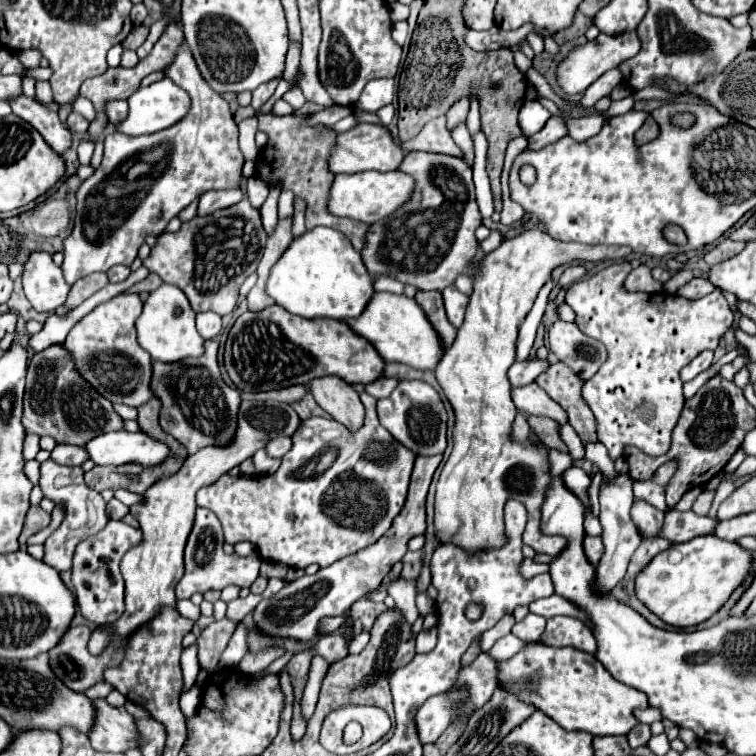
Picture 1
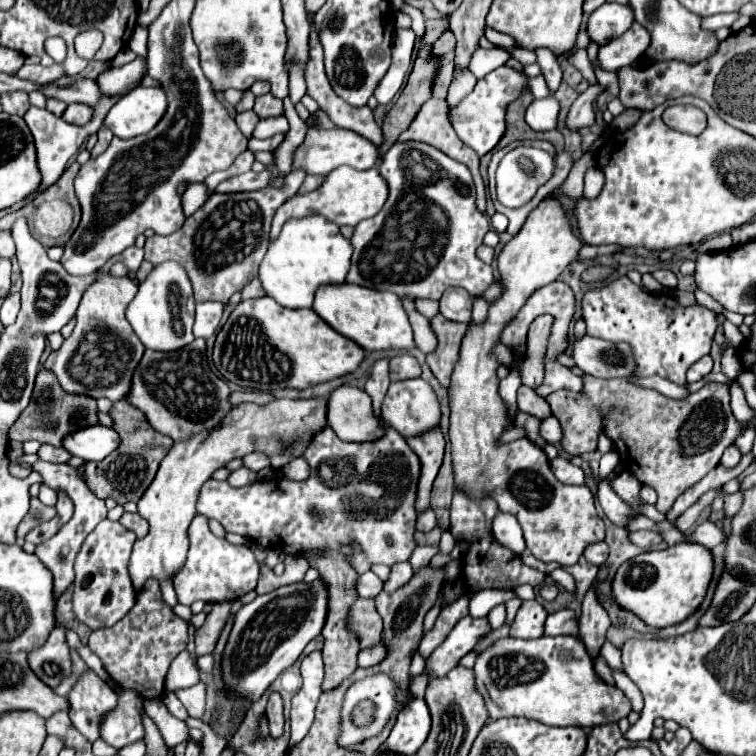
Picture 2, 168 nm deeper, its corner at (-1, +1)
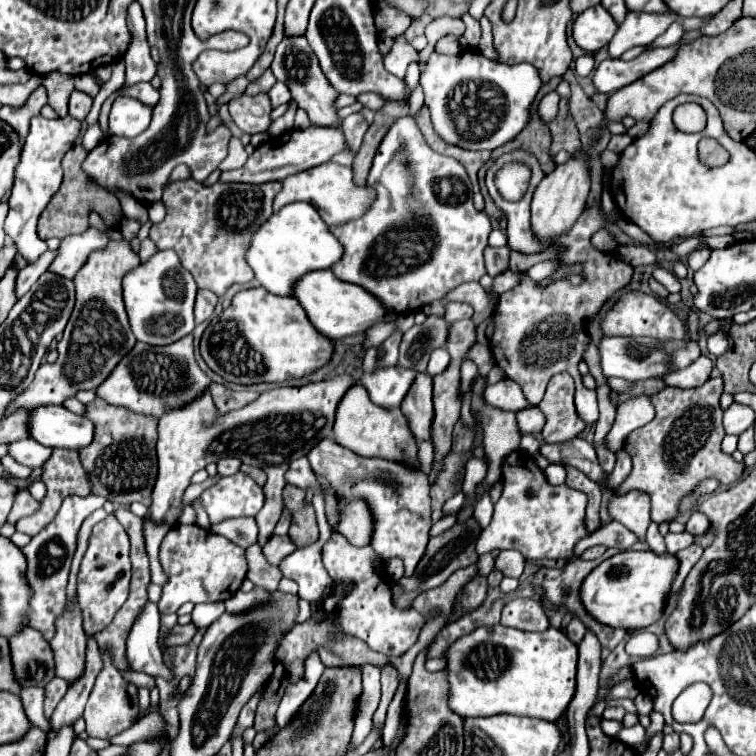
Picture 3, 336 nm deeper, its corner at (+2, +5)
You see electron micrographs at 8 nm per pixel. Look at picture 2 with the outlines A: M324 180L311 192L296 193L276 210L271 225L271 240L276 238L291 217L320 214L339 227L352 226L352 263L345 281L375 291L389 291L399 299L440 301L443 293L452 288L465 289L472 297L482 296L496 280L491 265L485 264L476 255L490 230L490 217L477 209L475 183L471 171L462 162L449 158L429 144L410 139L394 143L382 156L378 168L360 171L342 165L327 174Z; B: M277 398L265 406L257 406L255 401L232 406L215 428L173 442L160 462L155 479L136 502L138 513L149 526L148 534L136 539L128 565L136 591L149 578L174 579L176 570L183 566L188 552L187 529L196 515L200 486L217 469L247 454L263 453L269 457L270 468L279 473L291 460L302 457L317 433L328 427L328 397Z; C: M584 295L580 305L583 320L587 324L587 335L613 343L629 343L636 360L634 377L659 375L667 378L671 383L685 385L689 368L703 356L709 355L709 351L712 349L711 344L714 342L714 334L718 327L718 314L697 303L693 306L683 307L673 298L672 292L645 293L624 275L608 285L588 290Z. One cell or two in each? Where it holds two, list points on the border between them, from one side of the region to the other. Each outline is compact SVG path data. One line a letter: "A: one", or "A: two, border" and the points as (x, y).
A: two, border (378, 168), (377, 171), (387, 186), (386, 200), (378, 212), (353, 226)
B: one
C: one

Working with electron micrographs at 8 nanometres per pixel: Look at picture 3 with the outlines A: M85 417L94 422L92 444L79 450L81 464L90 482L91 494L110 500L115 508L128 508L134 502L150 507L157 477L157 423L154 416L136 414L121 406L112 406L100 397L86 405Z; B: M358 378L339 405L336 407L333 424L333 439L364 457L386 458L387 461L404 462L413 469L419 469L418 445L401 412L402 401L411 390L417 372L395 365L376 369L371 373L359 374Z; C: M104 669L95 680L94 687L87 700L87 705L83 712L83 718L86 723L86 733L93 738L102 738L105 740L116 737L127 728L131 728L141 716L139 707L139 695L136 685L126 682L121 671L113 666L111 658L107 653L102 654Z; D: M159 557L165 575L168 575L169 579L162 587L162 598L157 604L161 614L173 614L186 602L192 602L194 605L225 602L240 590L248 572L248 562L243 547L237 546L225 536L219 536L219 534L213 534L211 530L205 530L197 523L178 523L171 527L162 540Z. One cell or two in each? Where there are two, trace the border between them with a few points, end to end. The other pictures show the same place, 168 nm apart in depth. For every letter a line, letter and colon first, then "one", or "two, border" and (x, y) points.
A: one
B: two, border (356, 381), (363, 387), (369, 398), (376, 405), (380, 405), (385, 409), (399, 409)
C: one
D: one

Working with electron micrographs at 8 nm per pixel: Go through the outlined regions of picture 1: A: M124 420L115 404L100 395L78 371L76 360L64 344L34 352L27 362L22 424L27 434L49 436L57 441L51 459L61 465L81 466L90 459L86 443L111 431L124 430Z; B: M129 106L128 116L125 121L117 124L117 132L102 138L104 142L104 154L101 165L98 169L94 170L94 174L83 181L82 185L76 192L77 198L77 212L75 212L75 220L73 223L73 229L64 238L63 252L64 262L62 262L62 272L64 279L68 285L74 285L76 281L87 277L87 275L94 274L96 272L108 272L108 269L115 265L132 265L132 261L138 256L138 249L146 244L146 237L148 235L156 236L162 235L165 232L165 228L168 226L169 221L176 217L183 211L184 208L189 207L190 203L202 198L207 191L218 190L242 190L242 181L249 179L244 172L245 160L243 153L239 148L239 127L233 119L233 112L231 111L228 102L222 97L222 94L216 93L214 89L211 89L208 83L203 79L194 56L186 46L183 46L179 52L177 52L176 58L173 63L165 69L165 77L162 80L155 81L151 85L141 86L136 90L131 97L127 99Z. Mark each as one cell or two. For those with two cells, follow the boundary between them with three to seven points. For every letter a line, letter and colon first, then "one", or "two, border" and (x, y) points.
A: two, border (57, 444), (68, 443), (84, 446)
B: two, border (165, 76), (169, 76), (189, 95), (188, 113), (164, 130), (139, 135), (117, 132)

